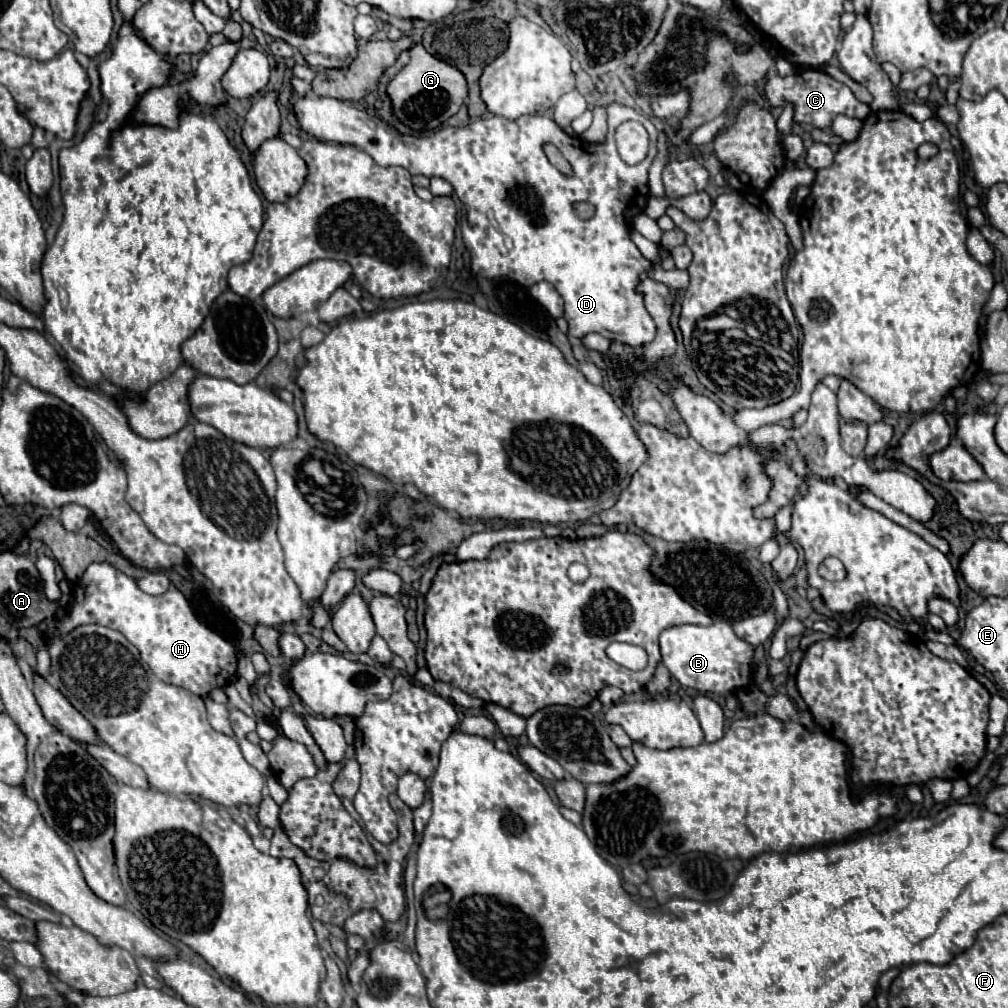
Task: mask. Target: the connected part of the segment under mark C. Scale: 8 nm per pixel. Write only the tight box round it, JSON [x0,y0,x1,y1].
[765,68,869,128]

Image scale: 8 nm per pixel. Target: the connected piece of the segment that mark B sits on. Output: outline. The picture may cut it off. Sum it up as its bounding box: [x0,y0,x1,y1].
[661,622,753,694]

